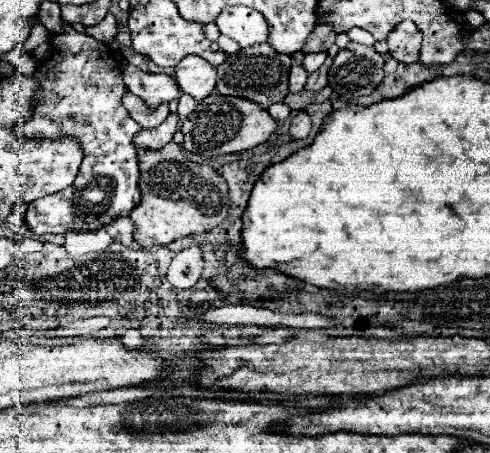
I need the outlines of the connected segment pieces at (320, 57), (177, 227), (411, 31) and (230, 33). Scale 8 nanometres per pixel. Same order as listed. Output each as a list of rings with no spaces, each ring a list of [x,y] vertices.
[[[314,52],[314,54],[306,54],[306,58],[304,58],[304,62],[302,62],[302,66],[304,66],[304,70],[306,72],[314,72],[314,70],[318,70],[322,64],[324,64],[324,60],[326,60],[326,52]]]
[[[174,140],[158,150],[140,150],[140,190],[152,192],[142,194],[140,204],[130,212],[132,222],[136,222],[134,240],[140,242],[142,248],[170,244],[172,240],[192,236],[198,232],[206,232],[222,224],[226,218],[228,204],[228,184],[220,172],[216,172],[208,164],[198,164],[190,160],[172,160],[170,156],[184,156],[180,144]]]
[[[402,22],[388,36],[388,46],[390,46],[388,54],[404,64],[418,62],[420,42],[422,42],[420,30],[416,30],[412,22]]]
[[[228,6],[224,8],[216,24],[222,34],[236,40],[242,48],[264,44],[268,42],[268,22],[260,12],[248,8],[248,6]]]

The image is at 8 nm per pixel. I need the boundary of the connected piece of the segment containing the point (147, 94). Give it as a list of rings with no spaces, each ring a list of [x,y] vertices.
[[[126,64],[122,68],[124,84],[130,92],[138,94],[148,106],[158,106],[160,102],[170,102],[180,98],[180,88],[176,88],[176,78],[168,76],[164,72],[152,74],[144,72],[132,64]]]

